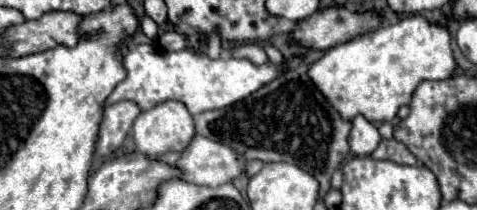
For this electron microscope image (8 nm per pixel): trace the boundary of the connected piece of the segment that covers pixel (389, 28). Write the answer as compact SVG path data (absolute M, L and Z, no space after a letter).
M409 16L397 24L381 26L373 34L353 38L353 42L333 46L309 66L307 74L343 120L349 122L361 114L369 122L381 124L393 120L397 110L409 104L419 82L445 80L453 74L455 66L449 30L429 24L423 16Z

